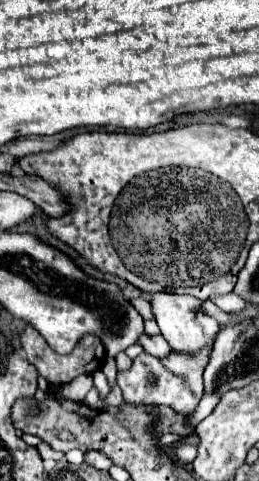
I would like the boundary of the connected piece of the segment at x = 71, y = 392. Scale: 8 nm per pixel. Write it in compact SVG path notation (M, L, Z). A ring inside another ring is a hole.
M92 376L76 378L74 382L70 382L70 384L62 386L62 388L58 390L58 394L60 394L60 396L66 396L66 398L72 398L72 400L76 400L76 402L82 402L82 400L84 400L84 396L86 396L86 392L92 388L90 378L92 378Z

